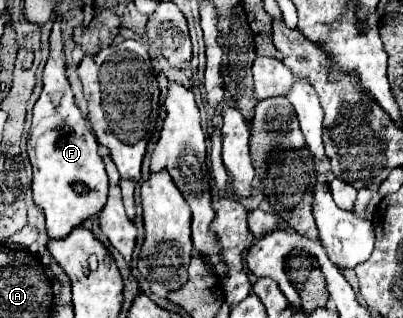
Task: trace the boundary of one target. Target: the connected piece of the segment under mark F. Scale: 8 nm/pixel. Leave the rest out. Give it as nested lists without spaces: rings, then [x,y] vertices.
[[[59,22],[53,24],[51,36],[49,36],[49,60],[43,70],[43,90],[39,100],[35,102],[33,108],[33,124],[29,130],[29,140],[27,140],[27,154],[33,166],[33,200],[37,206],[43,208],[45,218],[47,218],[47,232],[51,238],[61,238],[73,230],[73,226],[81,226],[85,218],[95,218],[101,206],[105,204],[108,196],[108,176],[105,174],[103,160],[97,152],[97,140],[89,140],[87,128],[85,128],[85,118],[81,116],[73,92],[69,88],[67,76],[65,76],[65,58],[63,58],[63,44],[61,44],[61,28]]]

